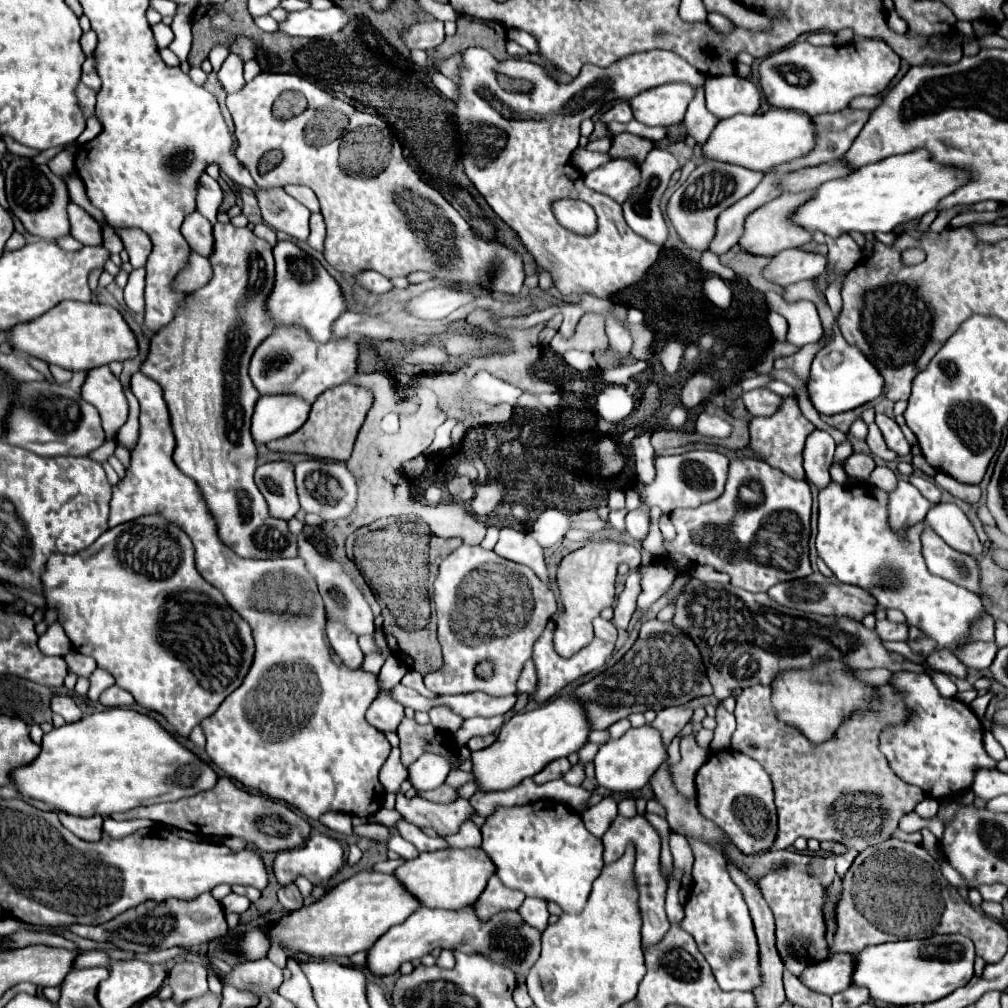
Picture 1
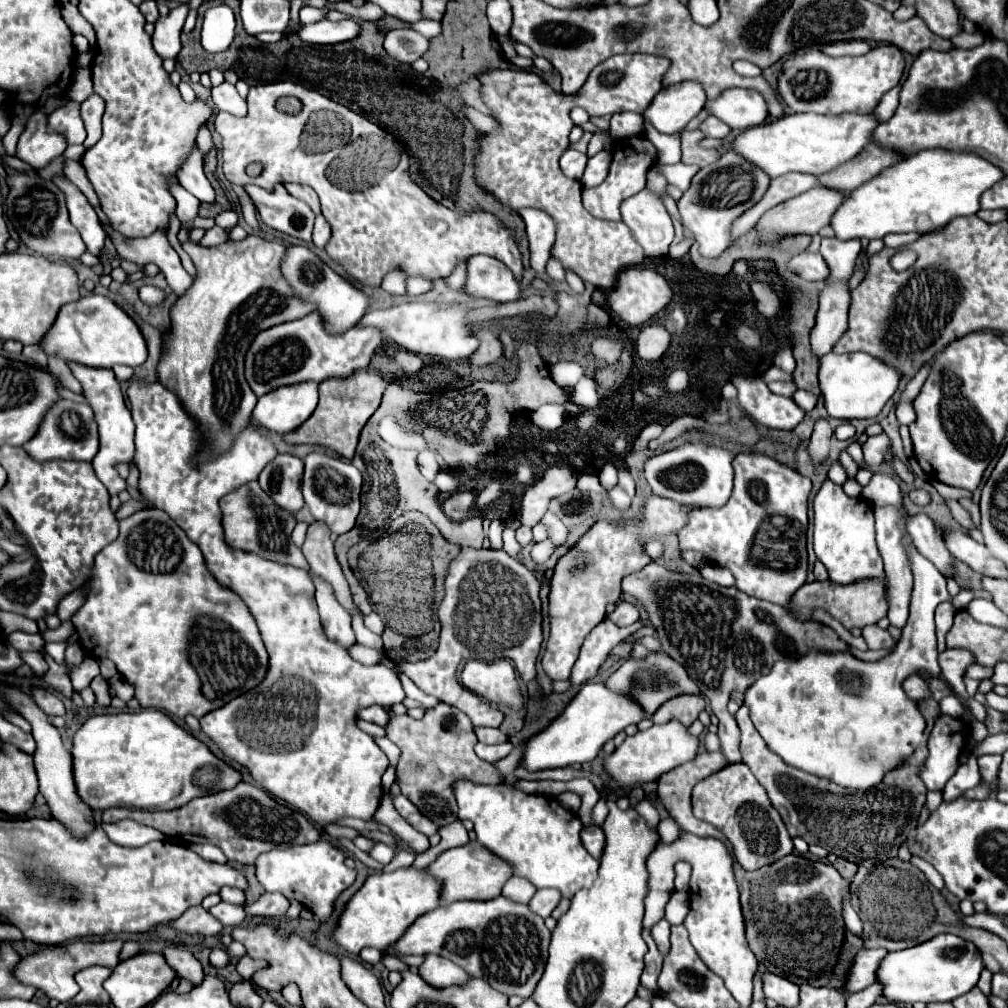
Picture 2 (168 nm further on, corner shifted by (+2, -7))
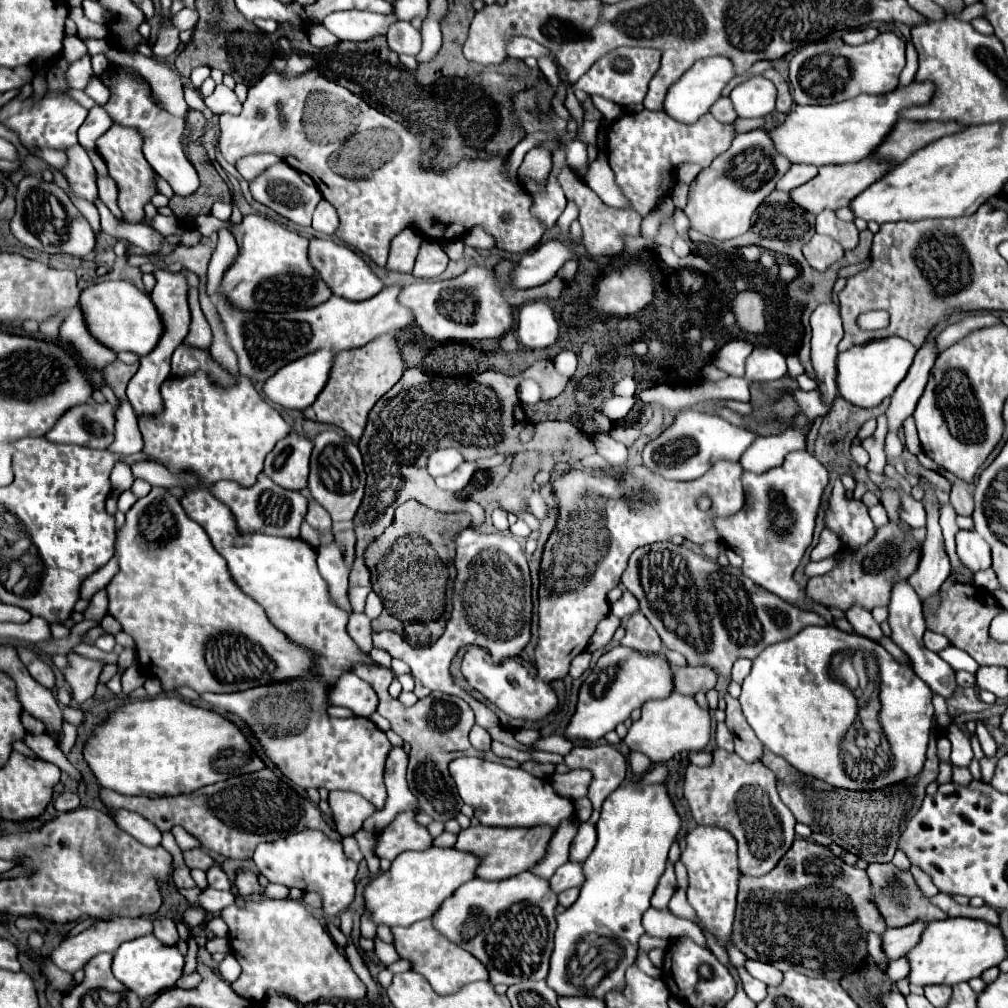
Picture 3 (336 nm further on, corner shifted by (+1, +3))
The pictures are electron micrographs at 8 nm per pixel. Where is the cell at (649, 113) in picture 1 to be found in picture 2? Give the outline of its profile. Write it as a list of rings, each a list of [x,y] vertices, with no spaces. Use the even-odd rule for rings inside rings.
[[[681,81],[665,87],[643,111],[643,119],[649,121],[659,133],[677,133],[703,109],[705,91],[695,81]]]

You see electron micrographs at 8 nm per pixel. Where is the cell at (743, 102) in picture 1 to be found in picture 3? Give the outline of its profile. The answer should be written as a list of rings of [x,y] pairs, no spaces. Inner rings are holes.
[[[752,77],[734,87],[730,99],[738,117],[766,117],[774,111],[776,87],[764,77]]]

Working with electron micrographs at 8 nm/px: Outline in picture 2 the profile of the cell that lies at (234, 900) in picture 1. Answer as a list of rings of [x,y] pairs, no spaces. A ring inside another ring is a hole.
[[[221,901],[219,905],[211,907],[209,913],[213,913],[225,927],[239,927],[245,919],[245,907],[243,905],[229,905],[225,901]]]

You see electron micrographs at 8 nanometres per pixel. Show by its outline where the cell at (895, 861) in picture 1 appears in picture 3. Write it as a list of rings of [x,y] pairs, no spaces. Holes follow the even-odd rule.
[[[872,863],[872,865],[868,865],[866,871],[868,871],[868,877],[872,881],[874,905],[878,907],[880,915],[886,919],[888,927],[910,925],[916,919],[922,919],[926,923],[946,919],[946,913],[942,909],[938,909],[936,905],[932,905],[930,899],[926,899],[920,893],[920,889],[916,887],[914,877],[912,877],[910,871],[896,871],[896,867],[892,863]]]

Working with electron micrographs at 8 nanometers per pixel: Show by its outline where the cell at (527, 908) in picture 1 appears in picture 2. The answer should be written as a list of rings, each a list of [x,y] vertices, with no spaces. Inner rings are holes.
[[[539,889],[533,899],[529,901],[529,909],[535,915],[541,915],[541,919],[547,919],[551,915],[551,911],[557,907],[561,899],[561,893],[555,889]]]

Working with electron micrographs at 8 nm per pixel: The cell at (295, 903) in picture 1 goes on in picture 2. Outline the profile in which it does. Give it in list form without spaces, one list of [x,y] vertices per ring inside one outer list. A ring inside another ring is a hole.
[[[263,893],[261,899],[253,905],[245,905],[249,915],[259,915],[259,917],[281,917],[289,909],[289,899],[281,893]]]

